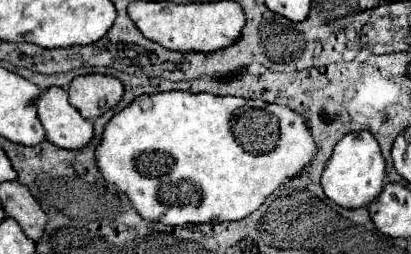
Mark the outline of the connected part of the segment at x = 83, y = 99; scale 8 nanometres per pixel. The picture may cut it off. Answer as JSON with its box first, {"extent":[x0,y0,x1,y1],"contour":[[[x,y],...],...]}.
{"extent":[69,75,123,119],"contour":[[[111,75],[75,77],[69,89],[69,101],[87,119],[97,119],[113,109],[123,97],[123,83]]]}

